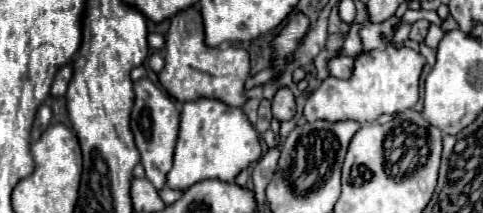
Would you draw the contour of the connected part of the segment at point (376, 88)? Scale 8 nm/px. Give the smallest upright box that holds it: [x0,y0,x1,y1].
[305,47,425,125]

